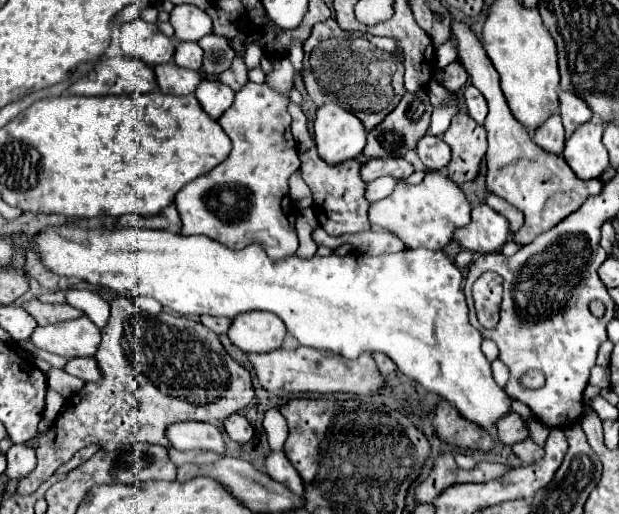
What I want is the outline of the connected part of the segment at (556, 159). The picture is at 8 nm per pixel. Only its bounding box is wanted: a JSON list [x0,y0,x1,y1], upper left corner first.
[453,20,603,246]

